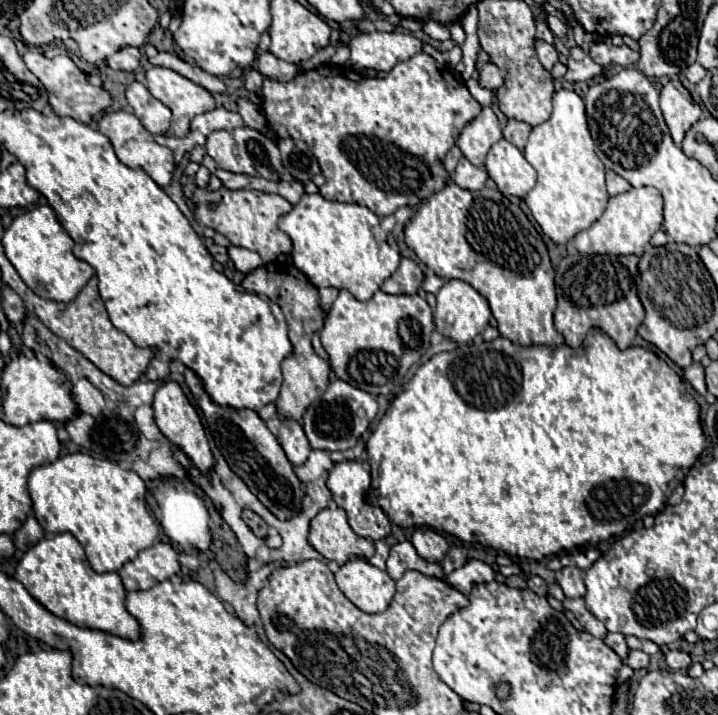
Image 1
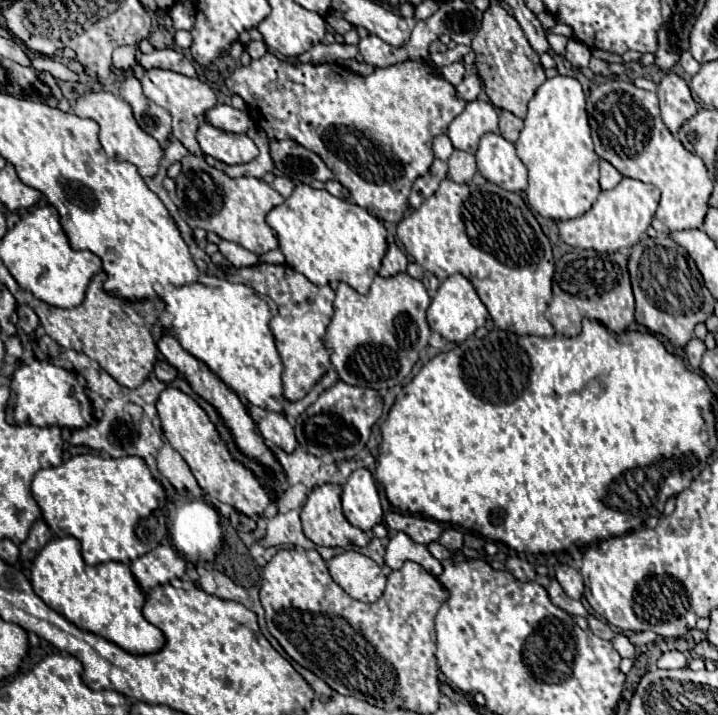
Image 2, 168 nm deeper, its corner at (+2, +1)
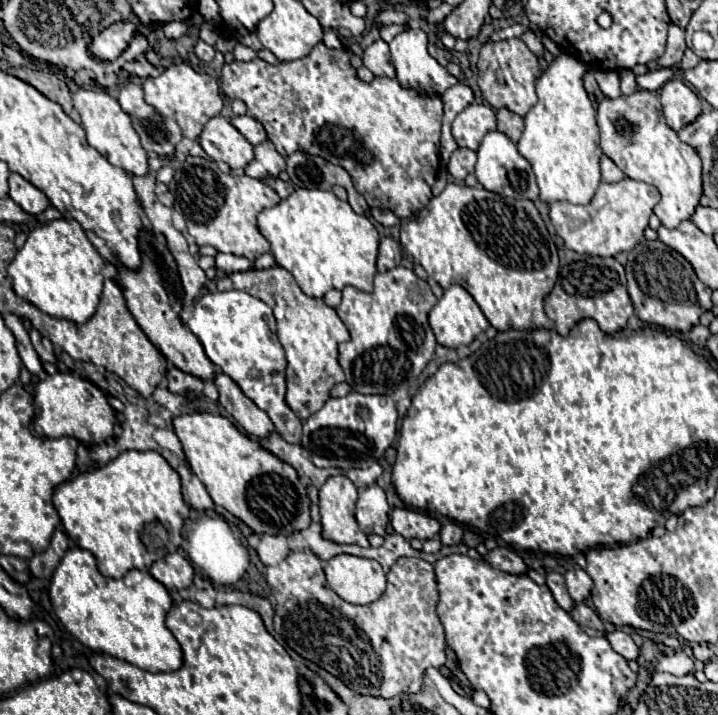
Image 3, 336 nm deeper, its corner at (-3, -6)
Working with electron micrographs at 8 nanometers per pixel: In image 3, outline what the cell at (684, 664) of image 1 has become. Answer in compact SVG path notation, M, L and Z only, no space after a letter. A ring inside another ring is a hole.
M676 652L672 656L664 656L658 662L658 670L660 672L670 672L674 676L686 676L686 674L690 674L694 670L694 662L684 652Z

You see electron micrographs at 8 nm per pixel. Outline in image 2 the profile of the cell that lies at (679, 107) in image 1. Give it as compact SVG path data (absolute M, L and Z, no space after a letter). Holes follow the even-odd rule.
M667 73L661 79L657 87L657 97L661 107L661 119L673 135L677 135L679 127L697 113L697 103L693 101L687 83L675 73Z

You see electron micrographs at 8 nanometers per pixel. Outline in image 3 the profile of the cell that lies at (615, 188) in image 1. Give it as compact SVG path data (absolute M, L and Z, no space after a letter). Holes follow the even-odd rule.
M602 156L600 168L602 168L602 182L606 182L606 184L614 184L624 178L624 172L608 156Z

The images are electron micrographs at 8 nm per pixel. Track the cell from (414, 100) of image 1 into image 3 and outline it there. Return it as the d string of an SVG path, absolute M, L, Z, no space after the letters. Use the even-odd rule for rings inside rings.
M320 42L306 58L282 62L278 66L272 66L262 58L252 62L234 60L232 64L224 64L222 90L228 98L240 98L248 106L246 114L262 122L268 140L283 157L296 150L306 150L308 154L322 156L324 160L342 166L352 176L356 190L370 206L388 208L400 220L408 220L432 198L426 176L436 174L440 166L438 146L442 128L442 98L426 96L418 88L404 88L396 78L382 76L370 84L360 82L356 78L356 70L350 66L348 52L348 48L330 50Z

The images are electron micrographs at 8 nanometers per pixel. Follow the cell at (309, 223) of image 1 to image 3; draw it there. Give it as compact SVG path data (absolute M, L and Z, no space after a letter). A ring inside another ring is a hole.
M298 188L278 206L262 210L258 228L270 240L278 266L294 276L304 294L322 298L328 290L344 286L372 290L380 234L366 216L356 214L348 202L338 200L332 192Z

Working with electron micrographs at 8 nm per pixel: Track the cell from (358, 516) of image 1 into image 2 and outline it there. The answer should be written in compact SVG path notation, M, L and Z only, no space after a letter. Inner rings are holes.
M357 469L351 473L349 481L343 485L341 501L347 521L365 533L371 533L373 525L383 521L379 491L367 469Z

